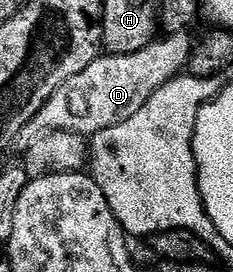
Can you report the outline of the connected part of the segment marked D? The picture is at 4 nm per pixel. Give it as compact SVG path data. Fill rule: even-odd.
M187 31L173 32L165 35L165 40L157 38L134 54L102 54L82 74L74 74L74 78L58 86L50 102L20 132L19 143L33 144L47 132L73 132L91 138L102 130L110 130L110 126L118 126L118 122L126 122L126 118L134 118L159 88L176 79L187 67L194 43L188 35Z

